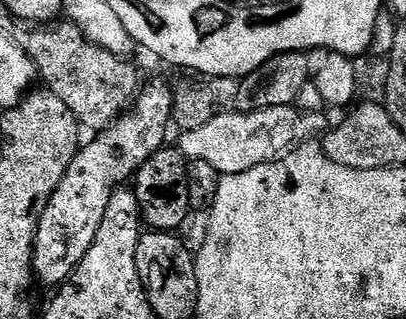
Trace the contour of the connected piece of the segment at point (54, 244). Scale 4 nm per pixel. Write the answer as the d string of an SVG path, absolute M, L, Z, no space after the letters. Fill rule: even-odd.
M151 82L142 87L126 110L107 127L98 131L91 143L75 151L75 158L69 164L65 176L57 184L45 212L39 218L37 232L35 233L35 250L31 254L31 265L36 279L39 278L50 288L58 288L71 277L71 273L79 267L85 252L97 240L97 228L101 228L101 220L105 220L105 208L109 206L111 195L116 188L122 187L123 182L132 177L153 152L164 149L163 137L167 134L167 126L171 121L171 91L170 85L163 82Z

